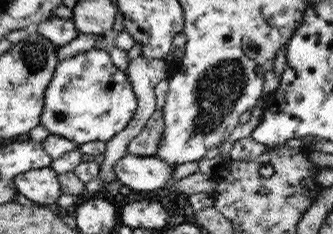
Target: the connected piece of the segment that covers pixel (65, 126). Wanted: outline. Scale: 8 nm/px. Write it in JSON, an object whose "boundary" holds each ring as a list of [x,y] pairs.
{"boundary":[[[94,48],[72,55],[72,57],[65,58],[58,63],[44,92],[44,106],[40,125],[46,127],[50,134],[64,136],[80,146],[91,141],[106,142],[111,140],[115,134],[126,129],[136,112],[137,98],[129,76],[112,63],[108,51]]]}

